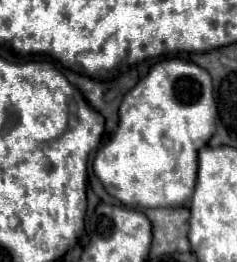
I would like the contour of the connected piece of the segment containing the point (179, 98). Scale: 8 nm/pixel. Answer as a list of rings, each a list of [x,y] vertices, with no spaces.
[[[165,59],[125,93],[119,107],[119,129],[109,143],[99,147],[93,171],[105,191],[129,207],[181,207],[191,199],[197,181],[197,151],[211,139],[216,129],[217,104],[211,77],[205,69],[183,59]]]

